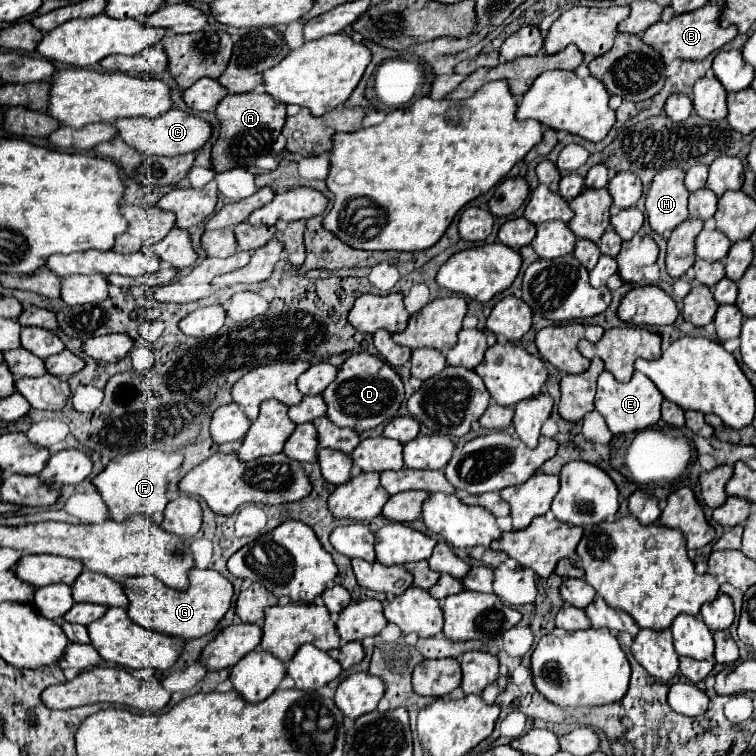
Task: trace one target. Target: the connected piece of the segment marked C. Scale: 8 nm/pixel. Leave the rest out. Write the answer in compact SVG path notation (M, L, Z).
M172 108L170 112L158 118L122 118L116 120L114 126L118 130L118 136L126 140L128 146L136 148L142 154L154 154L154 156L180 156L180 154L196 152L212 136L212 126L206 120L178 108Z

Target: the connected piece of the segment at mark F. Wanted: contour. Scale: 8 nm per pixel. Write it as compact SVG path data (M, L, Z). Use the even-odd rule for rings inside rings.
M142 448L114 458L94 480L92 484L100 492L102 500L110 510L110 518L116 522L126 520L128 516L140 514L152 518L156 524L162 522L162 512L168 504L166 498L166 474L180 468L182 454L168 454L162 450Z

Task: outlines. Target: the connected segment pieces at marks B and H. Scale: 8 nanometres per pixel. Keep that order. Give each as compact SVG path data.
M710 2L710 4L706 4L706 6L702 6L702 8L694 10L694 12L678 14L678 16L674 16L668 22L660 20L658 24L652 24L644 32L644 42L654 46L662 54L666 64L676 60L676 58L682 58L682 60L702 60L712 50L718 50L724 44L732 42L736 38L736 34L738 34L738 28L734 28L734 26L728 26L728 28L718 26L720 14L722 14L722 8L718 4L714 4L714 2Z
M666 168L664 172L658 172L658 176L654 176L652 186L646 192L646 216L650 228L656 234L668 234L688 218L688 190L684 188L684 172L680 168Z

